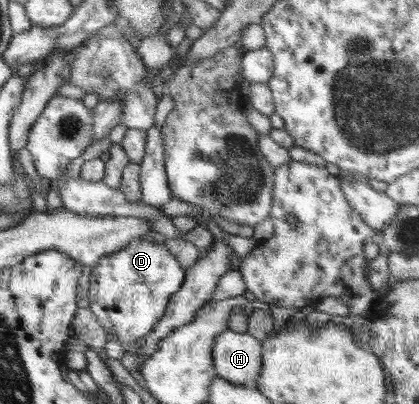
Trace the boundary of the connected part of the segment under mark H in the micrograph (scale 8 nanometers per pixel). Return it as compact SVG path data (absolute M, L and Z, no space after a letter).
M227 329L214 337L212 360L216 376L234 385L255 388L262 369L262 344L247 333Z

